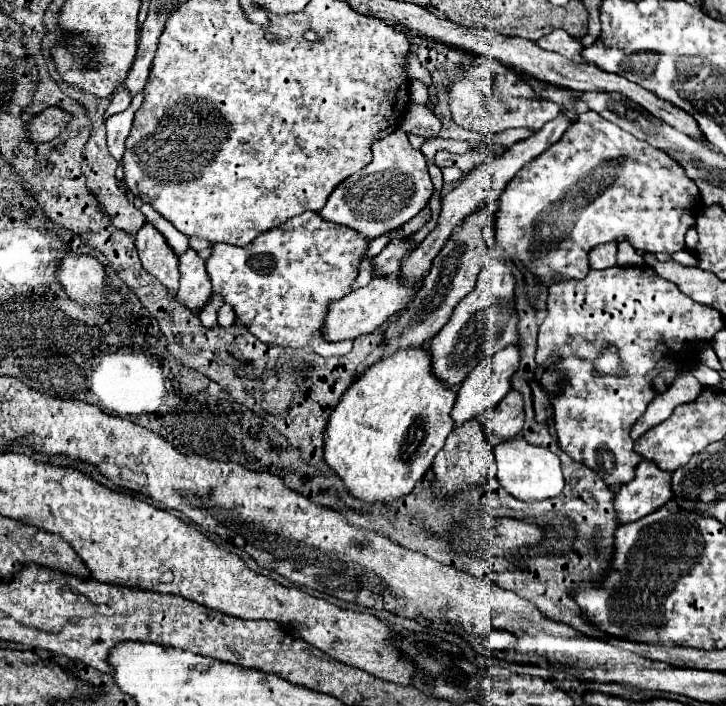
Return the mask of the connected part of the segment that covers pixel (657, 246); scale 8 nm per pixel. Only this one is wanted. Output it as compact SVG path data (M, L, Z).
M588 110L570 124L558 144L550 146L506 186L496 212L496 246L490 252L490 262L480 270L476 288L454 308L450 322L430 342L432 372L446 386L458 386L474 370L478 360L494 356L518 340L518 314L514 314L514 266L522 272L532 272L538 278L554 278L560 274L568 280L582 280L588 268L588 250L612 242L614 238L628 238L628 242L642 252L674 254L684 248L684 236L702 210L698 188L686 178L684 170L664 152L652 148L648 142L636 140L616 124L604 120Z

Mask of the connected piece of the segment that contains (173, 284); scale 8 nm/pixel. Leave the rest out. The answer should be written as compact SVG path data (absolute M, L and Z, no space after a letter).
M146 222L144 228L138 230L134 244L142 268L150 272L168 290L170 298L176 296L178 278L180 278L178 256L172 252L172 248L168 248L166 238L162 238L162 234L150 222Z

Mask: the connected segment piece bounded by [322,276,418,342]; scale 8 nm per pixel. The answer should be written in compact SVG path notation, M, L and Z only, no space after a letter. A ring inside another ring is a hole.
M376 276L376 278L372 278L372 282L368 286L354 290L350 294L346 294L342 300L334 300L334 304L330 304L330 308L326 312L326 320L322 322L322 336L326 336L326 340L330 340L330 342L338 342L338 340L354 340L362 334L370 334L378 326L382 326L388 316L406 308L406 304L414 298L416 290L418 290L418 286L408 288L406 284L402 284L402 280L398 280L398 276L394 276L390 280Z

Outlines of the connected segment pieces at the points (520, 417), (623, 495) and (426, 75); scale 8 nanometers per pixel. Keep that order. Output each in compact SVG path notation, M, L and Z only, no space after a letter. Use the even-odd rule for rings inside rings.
M510 390L510 394L504 396L502 404L494 408L492 418L484 420L484 434L488 438L488 444L494 448L500 442L494 440L514 440L520 436L524 424L524 410L522 410L522 396L516 390Z
M642 460L642 464L636 468L634 480L622 484L614 494L614 510L618 510L618 522L628 524L640 520L672 500L670 476L670 472L660 470L654 462Z
M414 50L408 52L404 68L406 68L406 74L408 74L408 80L410 82L416 82L418 80L418 82L424 82L426 86L430 86L430 72L420 64L418 54Z

